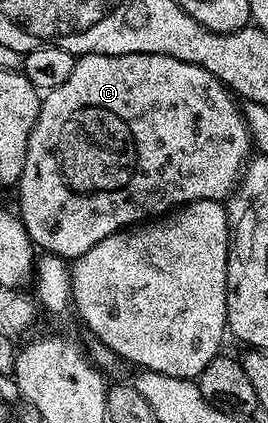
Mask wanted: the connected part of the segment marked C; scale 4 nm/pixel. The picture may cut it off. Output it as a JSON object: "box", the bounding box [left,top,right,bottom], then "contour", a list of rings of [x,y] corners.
{"box":[17,53,252,259],"contour":[[[84,53],[76,60],[73,75],[69,75],[69,79],[61,83],[61,87],[46,90],[45,96],[39,102],[37,123],[29,135],[29,147],[25,151],[25,167],[21,171],[17,186],[17,192],[19,192],[17,216],[23,221],[24,229],[28,232],[28,237],[36,250],[52,257],[74,259],[85,255],[89,247],[97,247],[101,239],[121,229],[166,214],[180,205],[189,204],[190,201],[226,202],[252,153],[251,133],[243,118],[240,102],[226,85],[200,65],[185,63],[181,59],[173,59],[169,55],[156,53],[130,53],[129,55]]]}

